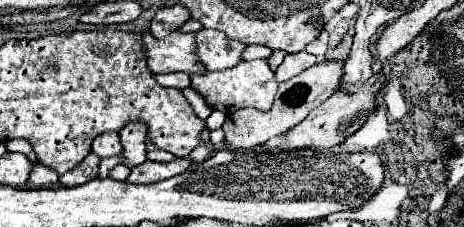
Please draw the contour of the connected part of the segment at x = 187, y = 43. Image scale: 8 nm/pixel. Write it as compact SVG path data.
M150 30L140 32L142 36L142 52L146 56L148 70L152 74L168 74L168 72L204 72L206 68L198 64L194 54L196 42L194 34L172 32L166 38L158 40Z

